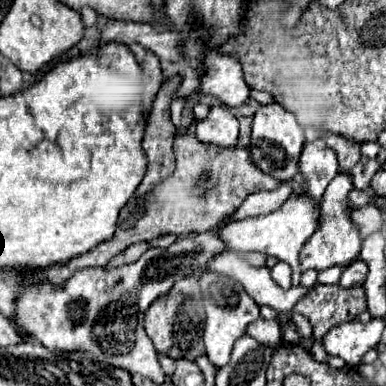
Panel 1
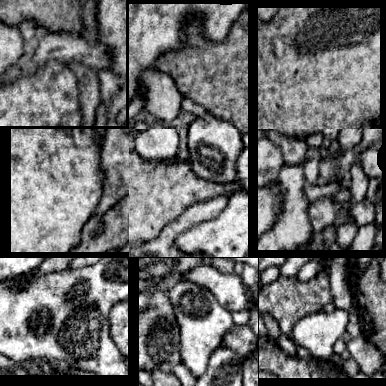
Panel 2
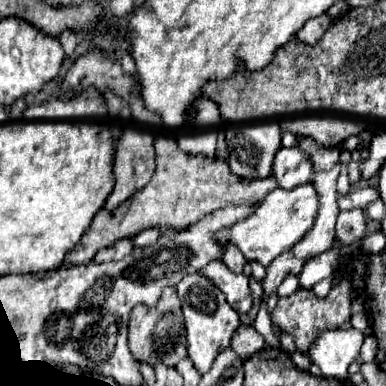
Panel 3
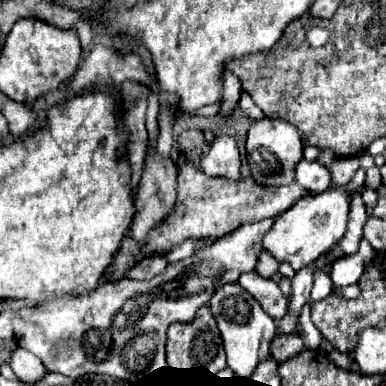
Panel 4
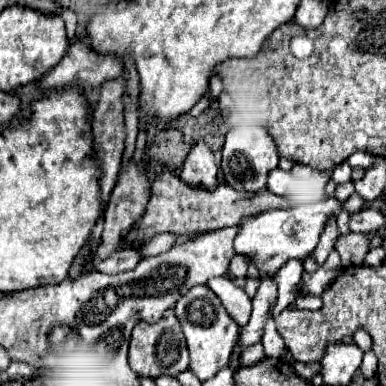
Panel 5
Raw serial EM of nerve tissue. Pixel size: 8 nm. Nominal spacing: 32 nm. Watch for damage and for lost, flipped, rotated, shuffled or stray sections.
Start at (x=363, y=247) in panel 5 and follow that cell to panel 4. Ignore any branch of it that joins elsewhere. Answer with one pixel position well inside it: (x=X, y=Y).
(x=380, y=232)

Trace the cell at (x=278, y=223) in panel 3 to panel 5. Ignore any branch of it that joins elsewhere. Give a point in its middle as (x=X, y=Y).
(x=280, y=236)

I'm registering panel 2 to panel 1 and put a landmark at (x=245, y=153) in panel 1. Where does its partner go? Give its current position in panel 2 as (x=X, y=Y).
(x=186, y=160)

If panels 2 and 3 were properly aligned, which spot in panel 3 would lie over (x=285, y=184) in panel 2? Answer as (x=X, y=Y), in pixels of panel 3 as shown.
(x=315, y=190)

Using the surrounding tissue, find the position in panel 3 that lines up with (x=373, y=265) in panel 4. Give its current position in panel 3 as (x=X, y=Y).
(x=342, y=262)

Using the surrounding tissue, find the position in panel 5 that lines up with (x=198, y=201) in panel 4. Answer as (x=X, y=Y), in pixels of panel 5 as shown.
(x=171, y=202)

